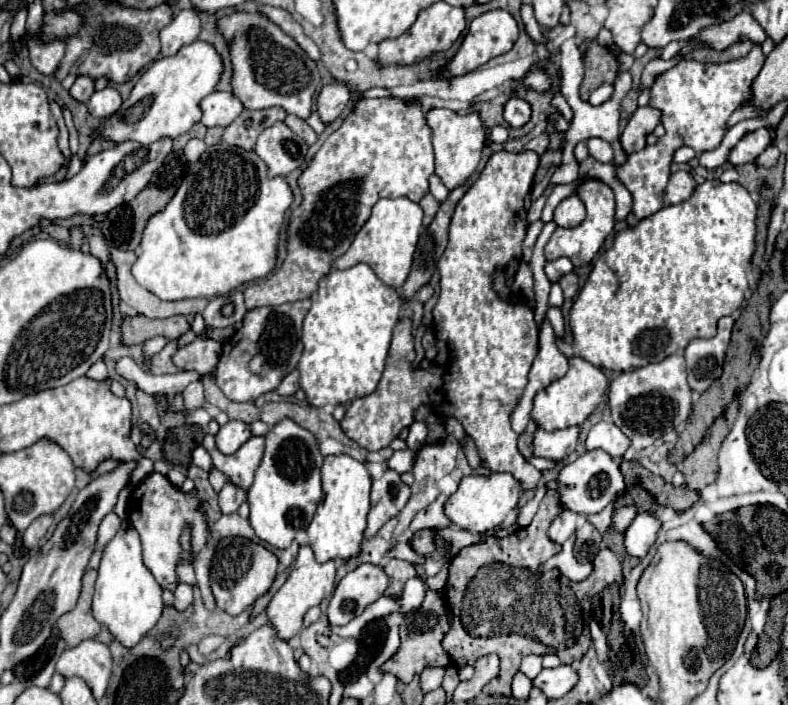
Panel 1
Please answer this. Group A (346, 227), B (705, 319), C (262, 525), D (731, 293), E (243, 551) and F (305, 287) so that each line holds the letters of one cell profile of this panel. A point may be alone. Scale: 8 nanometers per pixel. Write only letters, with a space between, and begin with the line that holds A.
A F
B D
C
E

